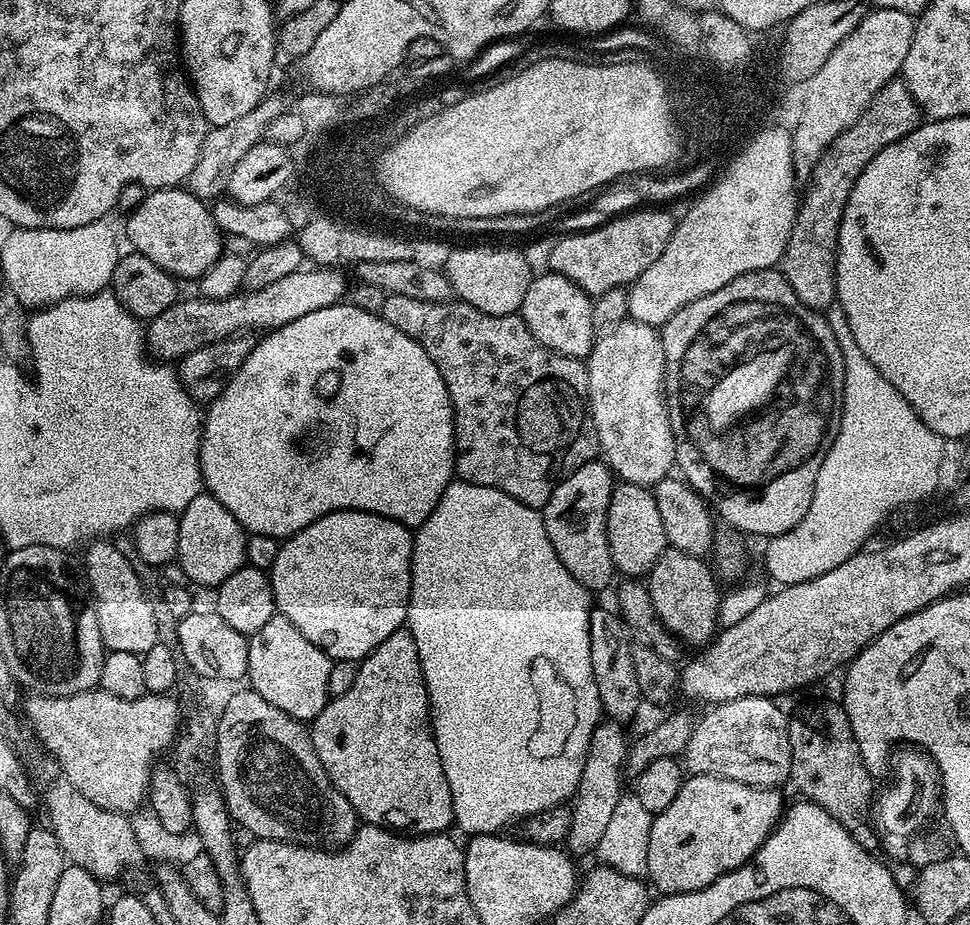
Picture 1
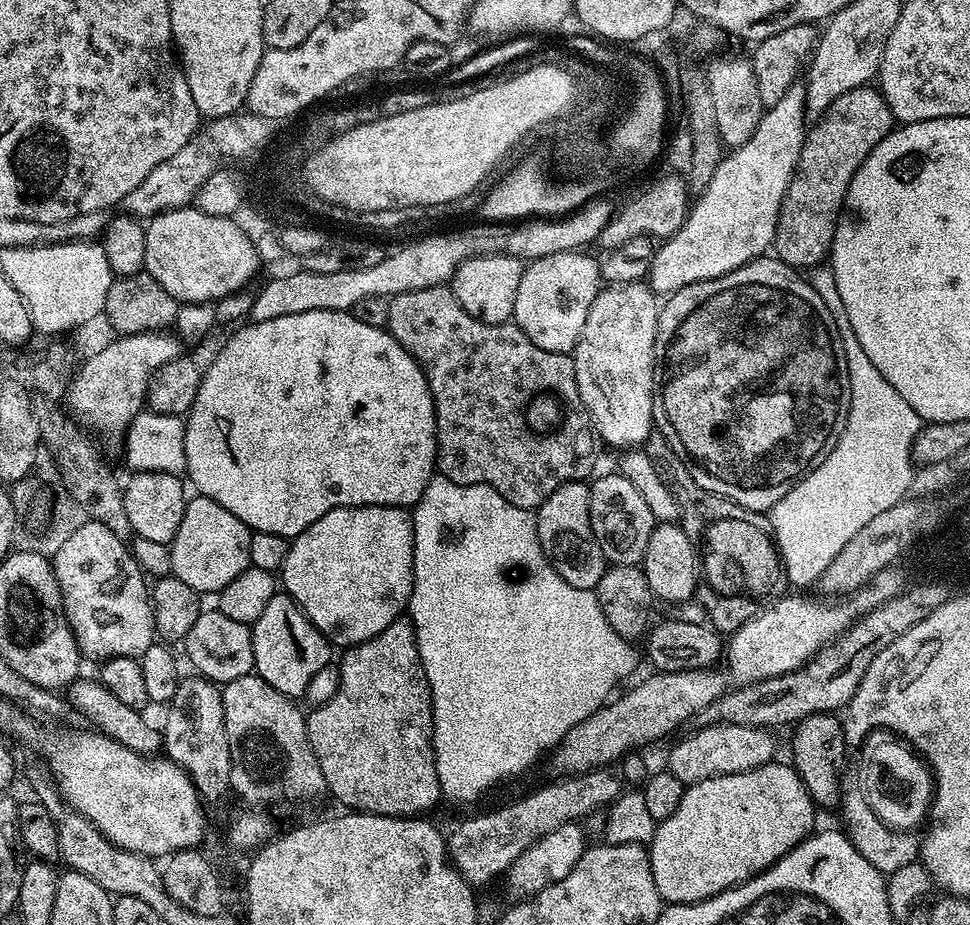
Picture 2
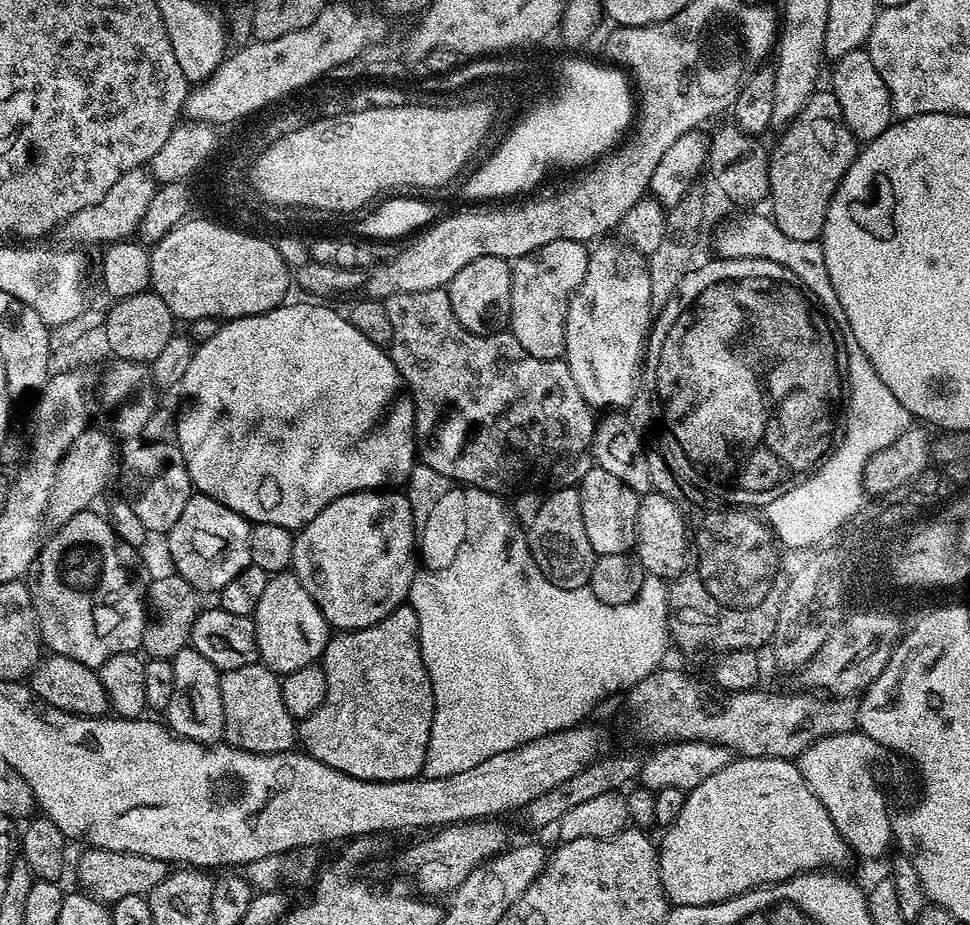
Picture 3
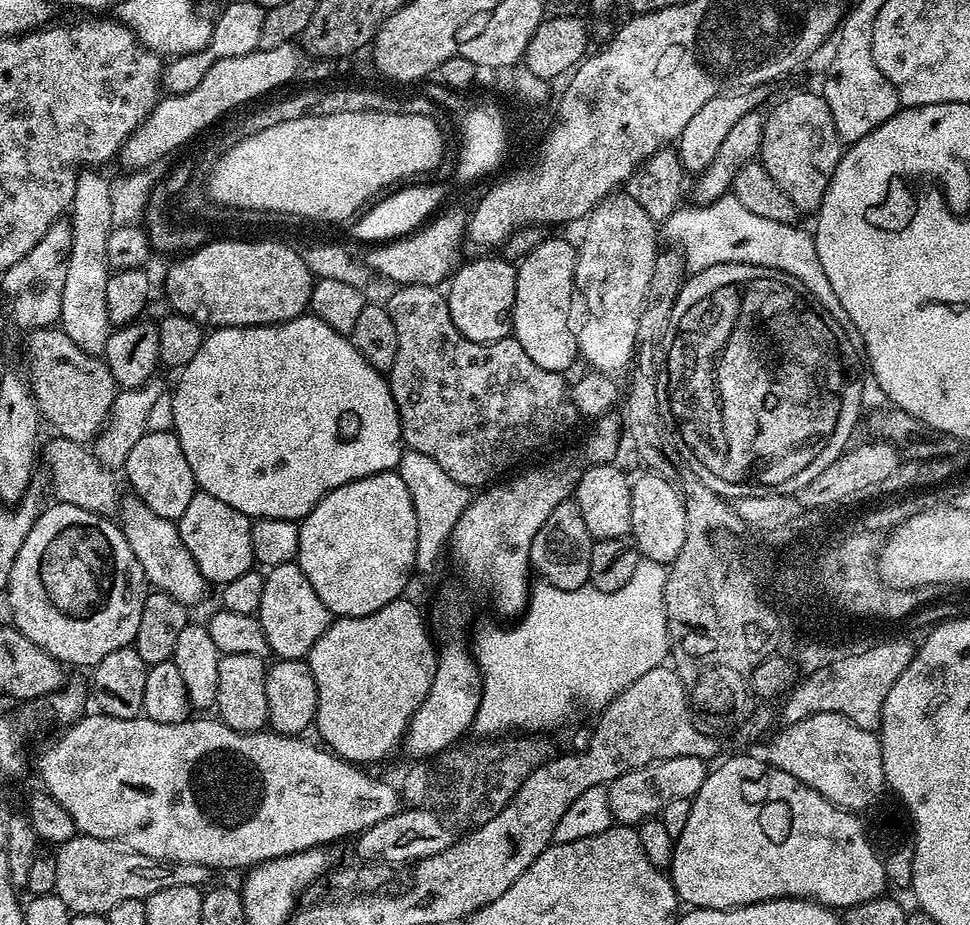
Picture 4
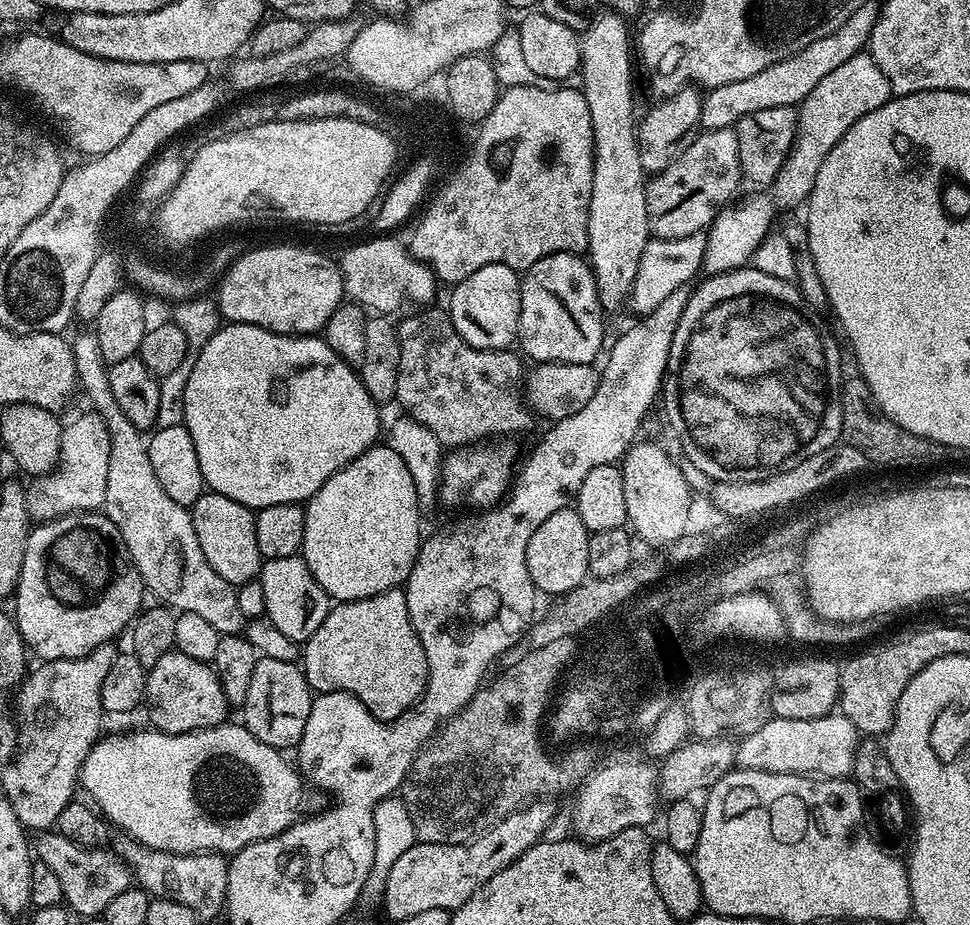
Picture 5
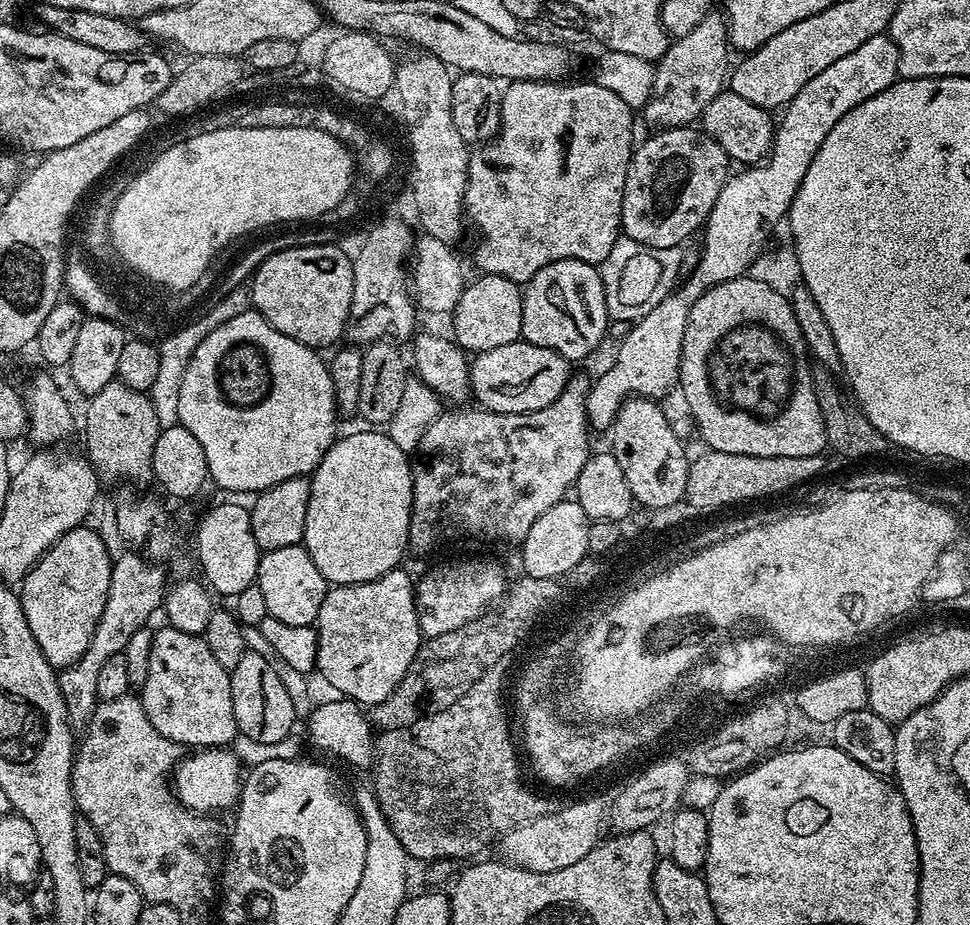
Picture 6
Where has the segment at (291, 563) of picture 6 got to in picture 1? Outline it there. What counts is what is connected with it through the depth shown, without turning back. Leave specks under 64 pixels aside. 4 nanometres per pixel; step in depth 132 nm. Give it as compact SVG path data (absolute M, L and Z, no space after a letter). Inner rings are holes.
M279 614L270 618L262 630L255 632L248 642L247 683L251 691L262 694L270 706L278 706L282 714L301 722L311 722L322 714L329 702L328 683L334 661L328 657L310 638L305 638L294 627L290 618Z

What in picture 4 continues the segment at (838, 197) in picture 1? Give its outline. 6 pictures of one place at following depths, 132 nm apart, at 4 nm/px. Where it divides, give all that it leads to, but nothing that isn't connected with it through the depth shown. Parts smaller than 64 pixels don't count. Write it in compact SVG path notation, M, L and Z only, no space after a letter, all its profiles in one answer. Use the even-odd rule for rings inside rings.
M792 92L764 117L758 163L774 178L778 190L786 194L797 213L815 213L826 194L826 186L842 155L842 142L834 130L834 120L823 95Z

